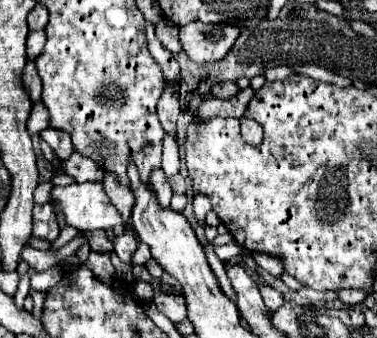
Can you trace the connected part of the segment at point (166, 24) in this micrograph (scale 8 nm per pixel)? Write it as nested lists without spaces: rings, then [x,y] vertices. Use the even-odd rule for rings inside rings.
[[[162,19],[158,25],[156,25],[156,37],[160,39],[160,43],[172,51],[172,53],[178,53],[182,51],[182,45],[178,41],[178,27],[172,25],[172,21],[168,19]]]

